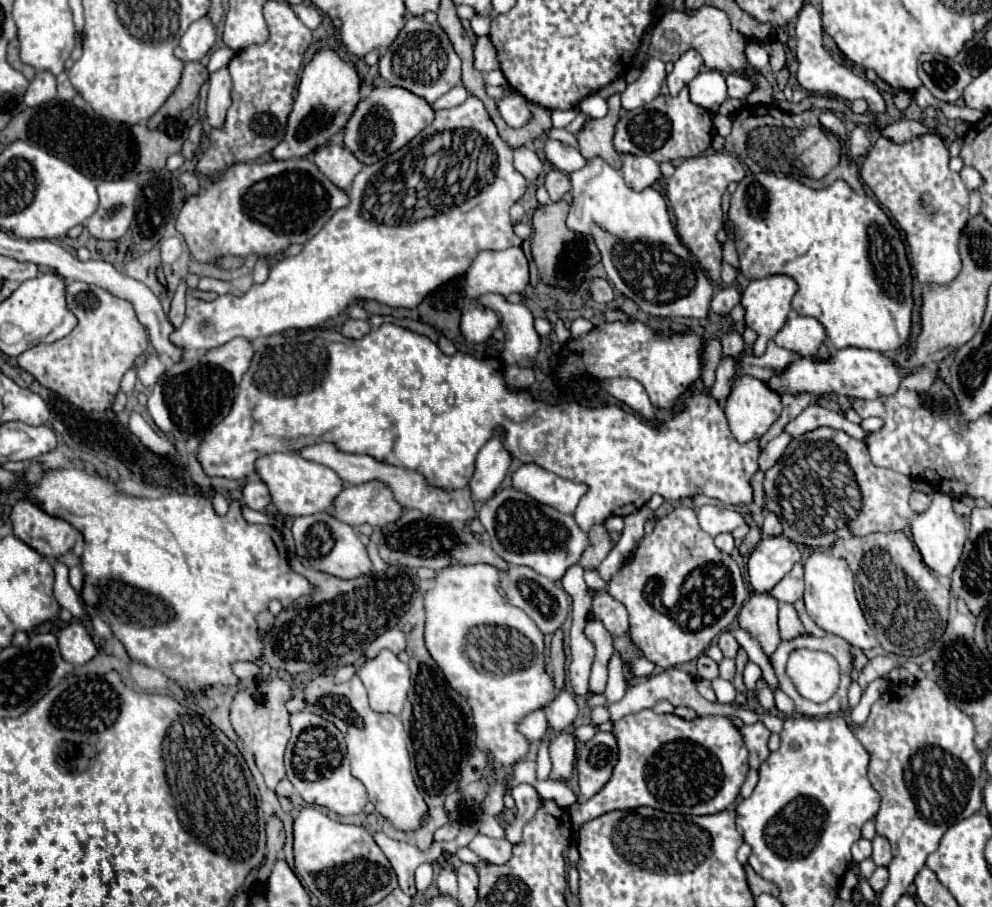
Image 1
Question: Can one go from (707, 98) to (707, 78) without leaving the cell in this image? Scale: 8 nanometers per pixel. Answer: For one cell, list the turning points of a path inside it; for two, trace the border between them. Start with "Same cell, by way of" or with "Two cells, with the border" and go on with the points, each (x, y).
Same cell, by way of (713, 90)

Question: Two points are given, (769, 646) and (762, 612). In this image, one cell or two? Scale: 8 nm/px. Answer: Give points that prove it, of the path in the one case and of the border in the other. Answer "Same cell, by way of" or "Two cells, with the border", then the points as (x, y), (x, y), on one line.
Same cell, by way of (766, 629)

